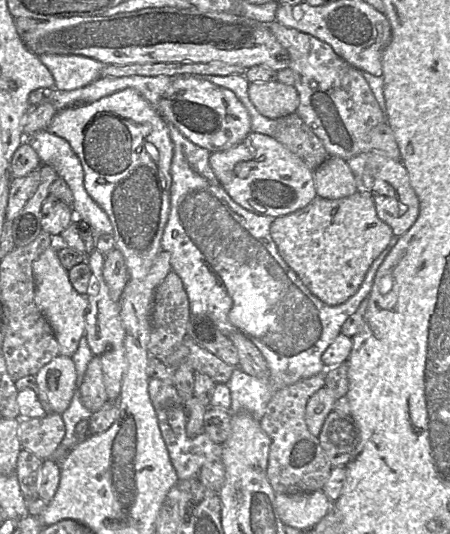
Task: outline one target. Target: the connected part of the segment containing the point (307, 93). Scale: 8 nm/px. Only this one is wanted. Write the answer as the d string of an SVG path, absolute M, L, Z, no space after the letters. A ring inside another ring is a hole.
M278 21L270 22L267 26L289 53L290 69L295 78L294 87L299 94L296 113L323 142L328 154L347 161L358 154L371 151L369 132L376 125L386 122L386 116L382 113L362 73L338 56L327 43L310 34L285 27Z

